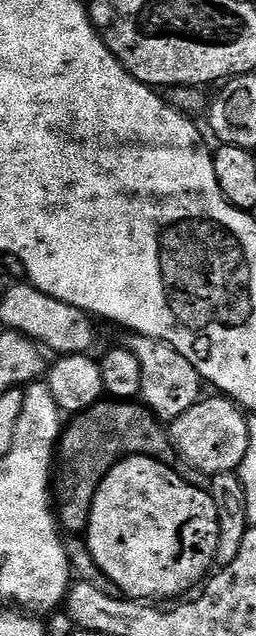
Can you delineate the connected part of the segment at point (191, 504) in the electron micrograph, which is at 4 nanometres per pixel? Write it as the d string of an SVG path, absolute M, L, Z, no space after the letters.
M138 456L133 458L123 458L120 460L120 462L118 462L117 465L115 465L114 468L112 468L112 470L110 470L109 473L105 475L105 477L101 480L101 484L97 488L97 492L95 493L95 499L93 500L93 512L91 513L91 519L89 520L89 524L87 525L85 531L85 539L87 538L87 550L89 553L91 553L92 559L90 561L94 563L94 565L99 566L101 568L101 572L105 572L105 576L109 576L109 580L113 580L113 584L117 584L119 586L120 595L129 598L134 598L136 600L159 600L155 598L175 597L175 599L178 599L180 596L183 596L178 596L178 594L185 593L186 590L190 588L190 586L197 585L196 587L198 587L200 583L202 583L204 579L208 577L209 571L207 571L207 569L209 569L210 566L214 567L216 565L215 553L217 552L217 544L219 543L219 521L217 520L217 504L214 500L211 499L210 493L208 493L208 491L194 487L193 484L186 481L182 473L178 472L178 474L174 474L174 472L171 471L171 469L172 467L168 465L168 463L159 462L158 460L156 460L156 458L141 458Z

